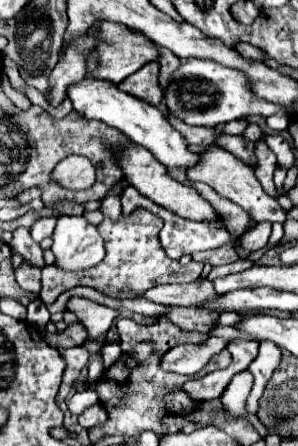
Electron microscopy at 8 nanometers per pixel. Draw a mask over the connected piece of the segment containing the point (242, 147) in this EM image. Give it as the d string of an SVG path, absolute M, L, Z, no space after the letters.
M218 131L218 139L216 139L216 145L220 145L222 149L234 153L238 159L242 159L244 163L256 159L254 157L254 143L248 141L246 137L242 135L226 135L224 131Z

